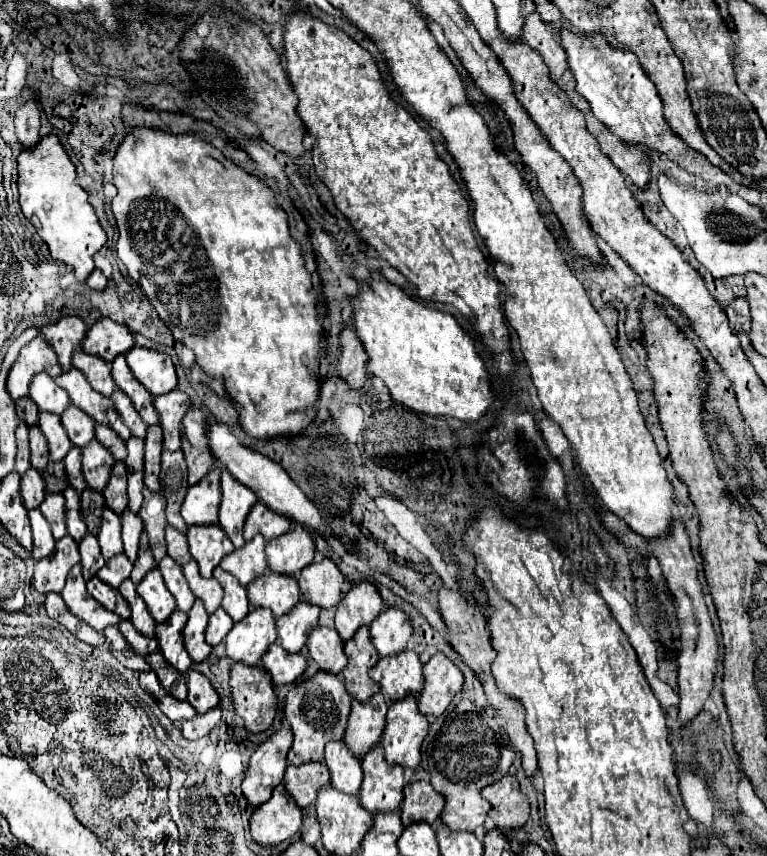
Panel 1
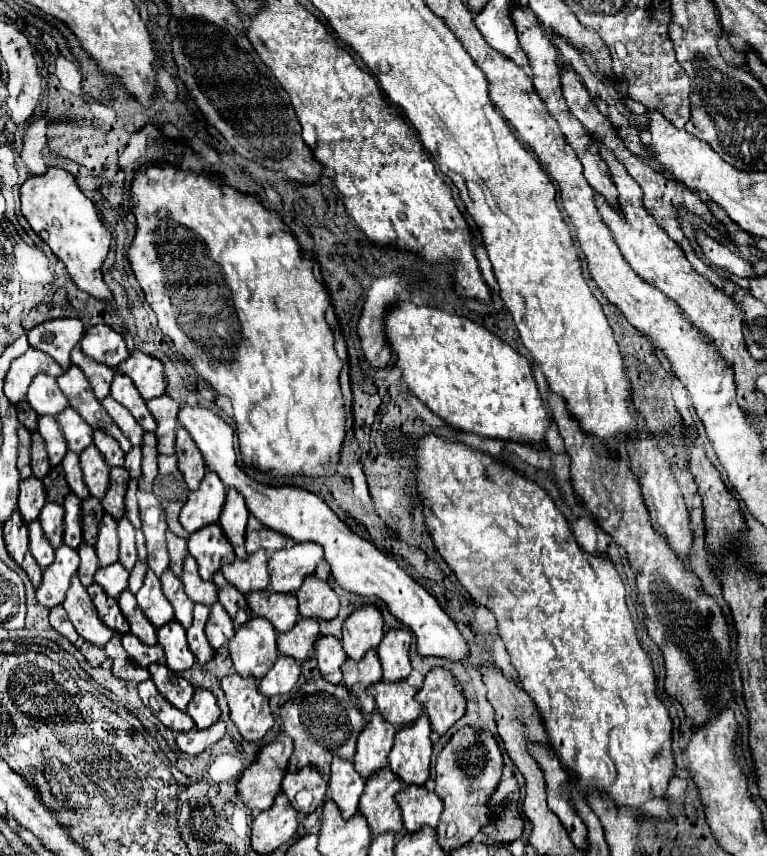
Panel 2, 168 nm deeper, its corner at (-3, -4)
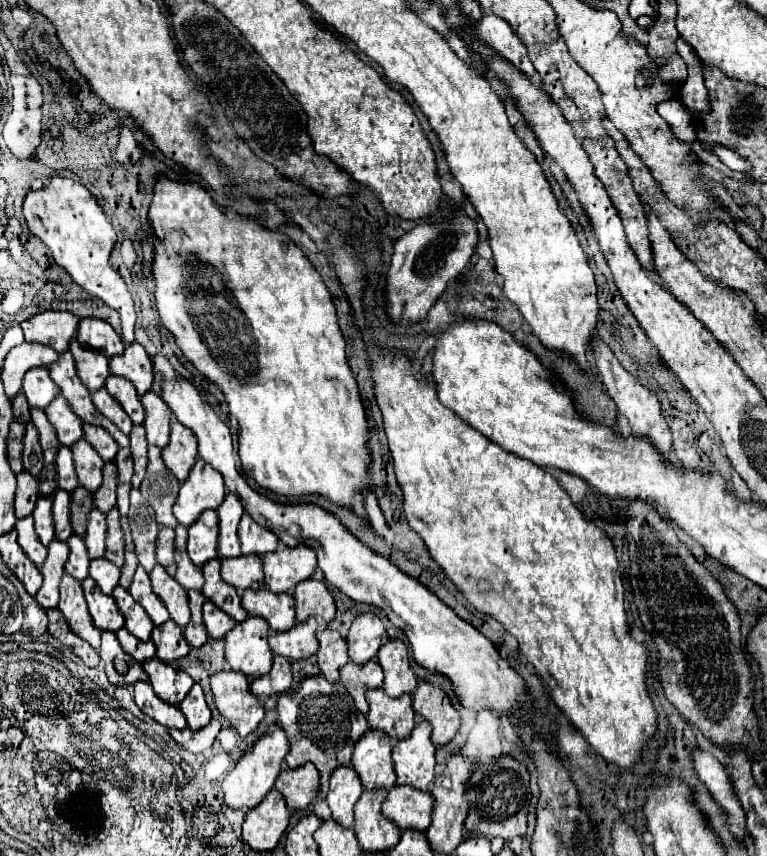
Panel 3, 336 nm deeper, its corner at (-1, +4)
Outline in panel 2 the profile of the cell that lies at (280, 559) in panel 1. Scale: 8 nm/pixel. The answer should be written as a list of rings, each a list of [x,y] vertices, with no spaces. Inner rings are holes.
[[[295,543],[269,557],[269,587],[277,593],[291,593],[301,587],[305,577],[315,573],[317,563],[323,559],[323,549],[317,543]]]

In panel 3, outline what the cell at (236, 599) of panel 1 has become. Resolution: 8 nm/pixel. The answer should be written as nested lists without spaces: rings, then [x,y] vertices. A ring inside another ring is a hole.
[[[211,559],[209,563],[205,563],[205,567],[203,567],[203,575],[205,575],[203,595],[209,601],[213,601],[219,609],[229,613],[235,621],[241,623],[247,619],[247,611],[241,605],[237,589],[221,579],[219,567],[221,567],[221,559]]]

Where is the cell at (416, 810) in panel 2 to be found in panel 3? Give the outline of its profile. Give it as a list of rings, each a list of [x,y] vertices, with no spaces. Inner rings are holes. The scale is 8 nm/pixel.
[[[395,785],[383,801],[383,813],[399,825],[399,829],[427,831],[431,825],[431,811],[435,797],[429,791],[411,789],[409,785]]]

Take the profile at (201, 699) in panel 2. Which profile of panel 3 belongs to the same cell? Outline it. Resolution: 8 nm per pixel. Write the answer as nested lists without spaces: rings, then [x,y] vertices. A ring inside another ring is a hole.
[[[195,683],[191,687],[191,693],[183,699],[179,709],[183,711],[183,715],[187,719],[187,725],[191,729],[201,729],[211,721],[211,709],[205,701],[205,695],[203,695],[203,689],[201,689],[199,683]]]

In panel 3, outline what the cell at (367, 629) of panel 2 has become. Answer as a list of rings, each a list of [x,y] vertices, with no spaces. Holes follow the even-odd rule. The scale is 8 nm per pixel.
[[[375,613],[357,615],[347,633],[349,659],[357,665],[363,665],[369,659],[373,659],[383,643],[383,633],[385,627]]]

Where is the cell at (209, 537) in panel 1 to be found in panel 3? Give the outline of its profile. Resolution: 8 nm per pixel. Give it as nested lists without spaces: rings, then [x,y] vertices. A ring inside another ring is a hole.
[[[215,511],[203,513],[203,517],[199,517],[199,521],[195,521],[195,525],[189,527],[187,553],[197,567],[203,567],[211,559],[219,559],[217,537],[219,537],[219,527]]]

